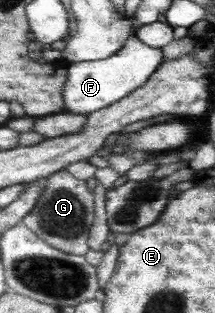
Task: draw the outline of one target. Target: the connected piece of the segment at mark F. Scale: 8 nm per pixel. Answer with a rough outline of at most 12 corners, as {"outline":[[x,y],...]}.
{"outline":[[130,39],[106,60],[69,64],[70,113],[90,114],[141,88],[163,47]]}

